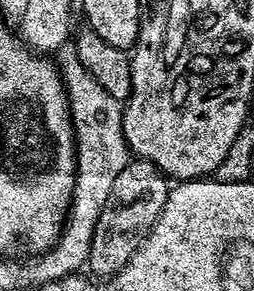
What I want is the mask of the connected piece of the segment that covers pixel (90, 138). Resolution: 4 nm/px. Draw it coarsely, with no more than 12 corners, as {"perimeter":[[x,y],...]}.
{"perimeter":[[88,74],[69,81],[82,151],[76,181],[101,212],[132,158],[118,140],[124,108]]}

